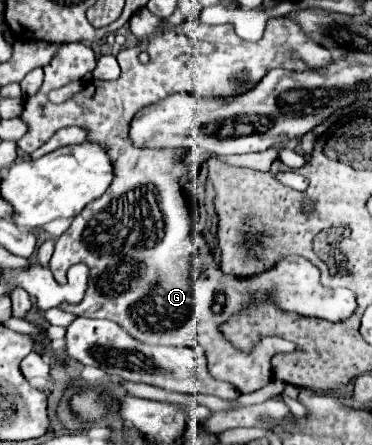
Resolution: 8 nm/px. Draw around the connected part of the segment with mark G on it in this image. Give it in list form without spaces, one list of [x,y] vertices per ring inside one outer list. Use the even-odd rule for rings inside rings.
[[[290,18],[268,20],[264,36],[258,42],[246,42],[246,40],[238,38],[232,24],[220,24],[220,26],[198,24],[198,28],[192,30],[192,34],[196,34],[192,38],[210,42],[214,46],[212,54],[200,54],[192,48],[186,26],[188,24],[180,24],[176,28],[166,30],[162,36],[152,38],[146,46],[146,52],[150,54],[148,64],[142,64],[138,60],[140,48],[122,50],[118,54],[118,64],[122,68],[122,74],[118,80],[112,80],[112,82],[90,80],[82,88],[82,92],[78,92],[66,104],[52,104],[52,102],[48,102],[48,90],[60,88],[74,80],[84,80],[84,76],[88,72],[92,72],[96,66],[96,56],[90,46],[80,44],[80,42],[62,44],[60,52],[54,56],[54,60],[48,66],[44,66],[42,88],[38,90],[38,94],[30,96],[24,104],[22,120],[28,124],[30,130],[24,138],[18,140],[18,148],[22,152],[30,154],[36,148],[40,148],[50,136],[53,136],[58,128],[82,126],[82,128],[92,130],[88,136],[88,142],[96,140],[96,142],[106,144],[108,152],[112,156],[112,162],[116,164],[116,180],[112,182],[108,192],[104,192],[104,196],[100,196],[98,200],[90,202],[80,212],[80,216],[76,216],[72,220],[72,226],[68,228],[68,232],[62,234],[56,242],[56,250],[50,260],[50,270],[58,284],[66,282],[66,270],[72,264],[84,262],[90,268],[90,284],[88,284],[88,292],[86,292],[84,300],[80,304],[62,304],[60,308],[74,316],[108,318],[108,320],[120,324],[132,338],[138,338],[146,344],[164,344],[164,346],[200,344],[206,352],[208,370],[212,372],[212,376],[216,376],[216,380],[230,382],[241,393],[248,394],[253,390],[261,389],[262,385],[267,385],[271,381],[270,361],[276,353],[288,353],[296,349],[293,342],[276,336],[263,338],[256,344],[254,352],[248,352],[248,354],[236,350],[230,342],[226,342],[226,338],[218,332],[218,326],[224,320],[228,320],[228,316],[236,314],[244,306],[250,292],[254,292],[258,288],[272,290],[276,304],[284,306],[284,310],[292,310],[303,316],[316,317],[330,322],[342,322],[348,316],[352,316],[352,312],[356,310],[356,296],[354,296],[354,292],[350,292],[346,288],[336,288],[336,290],[324,288],[320,284],[318,268],[302,256],[286,256],[280,262],[276,262],[276,266],[272,266],[270,270],[266,270],[262,274],[246,276],[246,278],[238,278],[234,274],[224,274],[216,264],[202,264],[196,270],[194,268],[196,252],[192,246],[192,234],[194,234],[198,218],[196,218],[196,208],[190,204],[190,200],[184,192],[184,184],[182,184],[182,178],[190,172],[190,168],[186,166],[186,160],[184,160],[186,150],[184,148],[136,148],[128,138],[128,130],[130,130],[132,116],[140,108],[154,104],[158,100],[164,100],[170,94],[188,92],[188,94],[196,94],[198,98],[230,98],[230,96],[250,92],[272,68],[284,68],[284,70],[292,70],[292,72],[302,72],[308,68],[322,68],[332,62],[332,54],[326,48],[322,48],[320,44],[316,44],[314,40],[308,40],[308,36],[304,36],[296,28],[296,24],[292,24]]]

